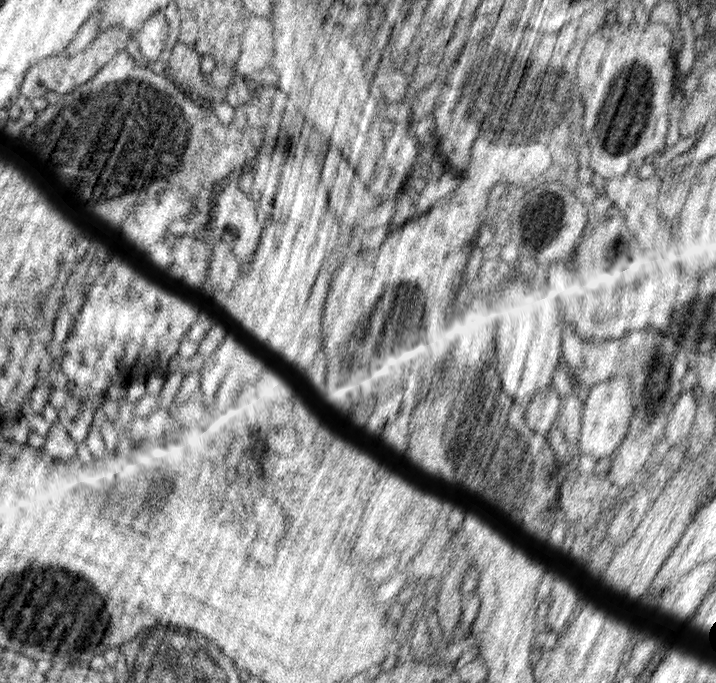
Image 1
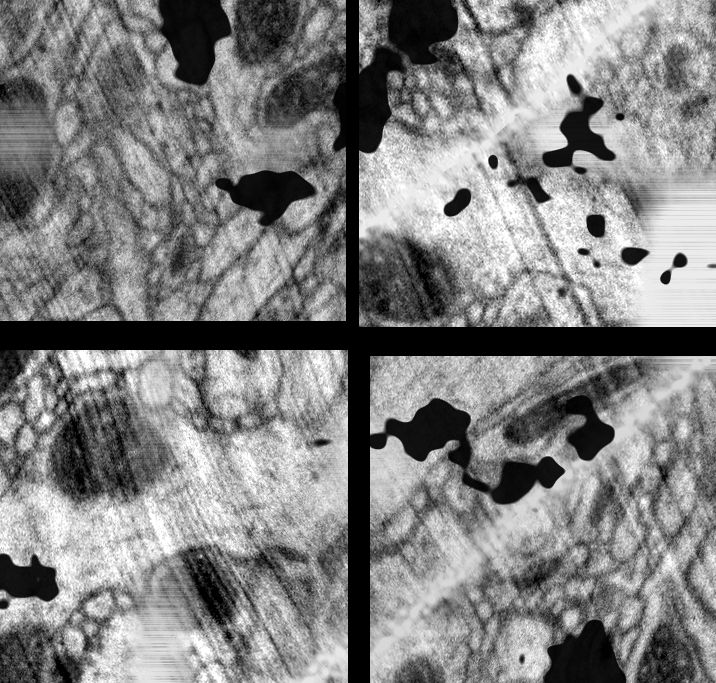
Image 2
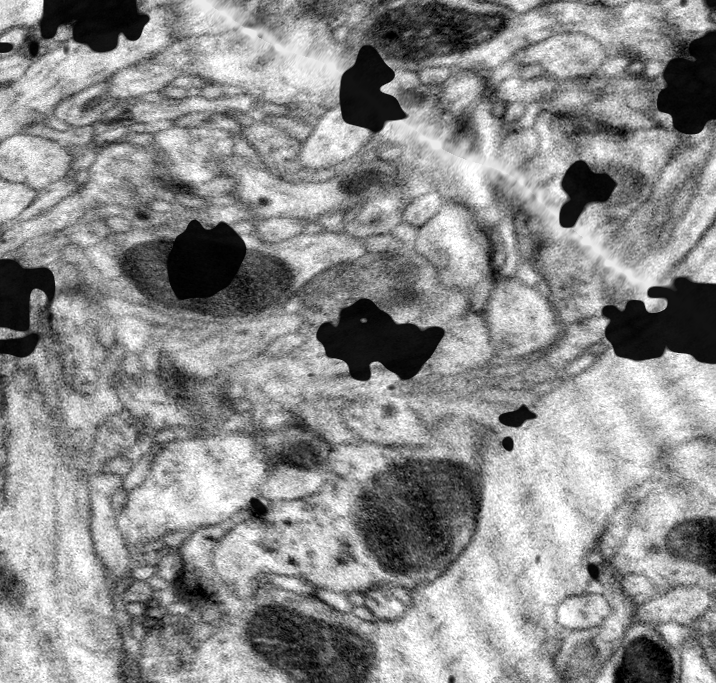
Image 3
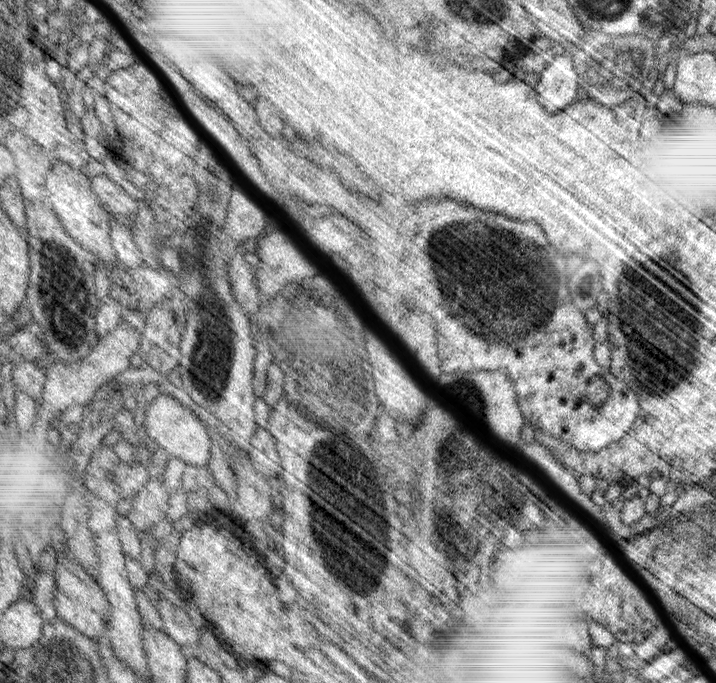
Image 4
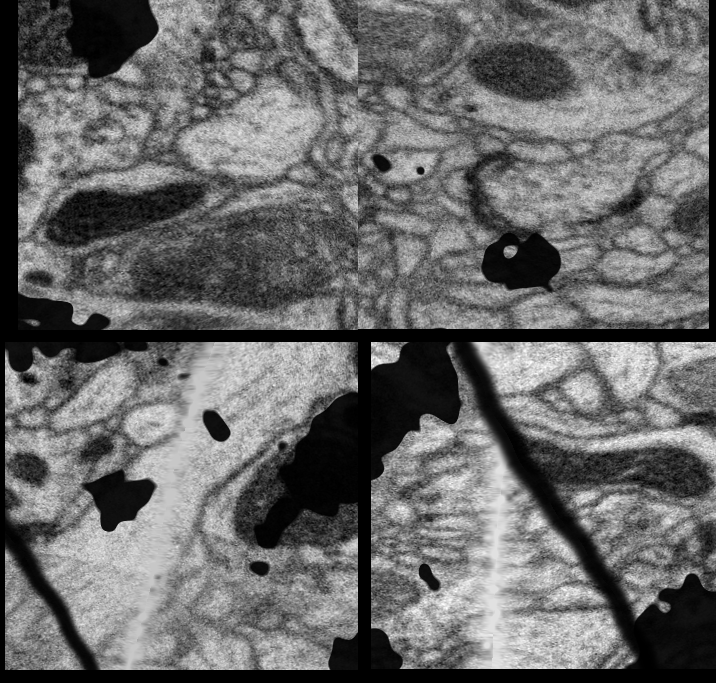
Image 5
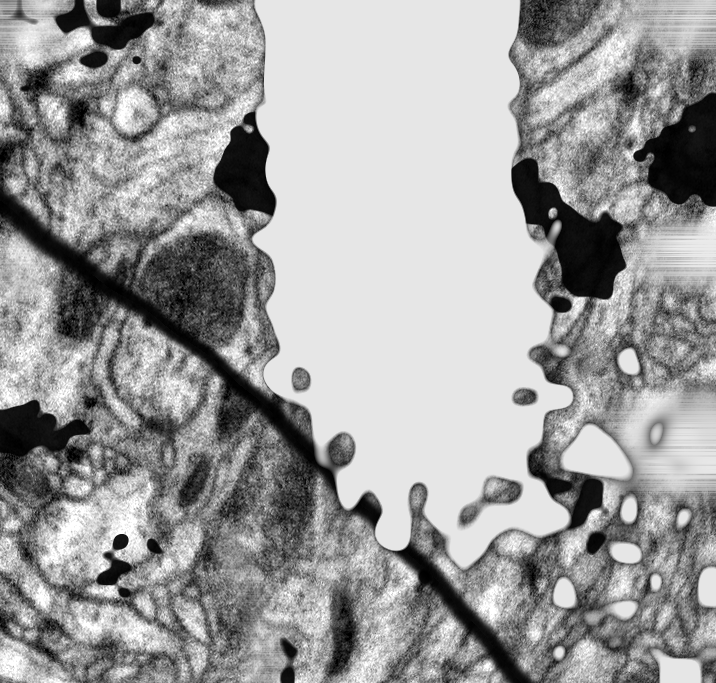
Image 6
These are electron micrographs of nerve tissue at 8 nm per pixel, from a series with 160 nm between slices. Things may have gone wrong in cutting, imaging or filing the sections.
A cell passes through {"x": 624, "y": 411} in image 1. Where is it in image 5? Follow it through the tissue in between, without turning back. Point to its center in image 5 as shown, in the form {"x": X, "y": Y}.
{"x": 402, "y": 167}

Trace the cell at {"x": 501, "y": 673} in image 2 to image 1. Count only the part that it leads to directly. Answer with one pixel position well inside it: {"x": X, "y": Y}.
{"x": 529, "y": 345}

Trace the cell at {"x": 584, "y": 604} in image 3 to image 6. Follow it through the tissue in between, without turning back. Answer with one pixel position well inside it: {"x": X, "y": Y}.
{"x": 134, "y": 113}

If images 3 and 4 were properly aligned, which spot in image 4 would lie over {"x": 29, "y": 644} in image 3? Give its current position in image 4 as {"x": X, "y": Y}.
{"x": 703, "y": 592}

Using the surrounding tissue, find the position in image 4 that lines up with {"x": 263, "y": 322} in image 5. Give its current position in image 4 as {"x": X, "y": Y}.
{"x": 421, "y": 555}

